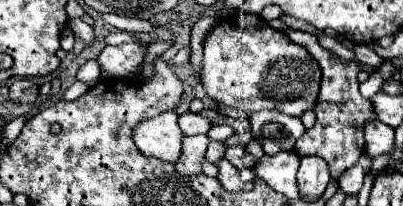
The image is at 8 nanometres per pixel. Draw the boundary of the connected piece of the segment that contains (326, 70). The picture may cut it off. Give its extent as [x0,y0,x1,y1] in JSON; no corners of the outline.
[285,29,375,179]

